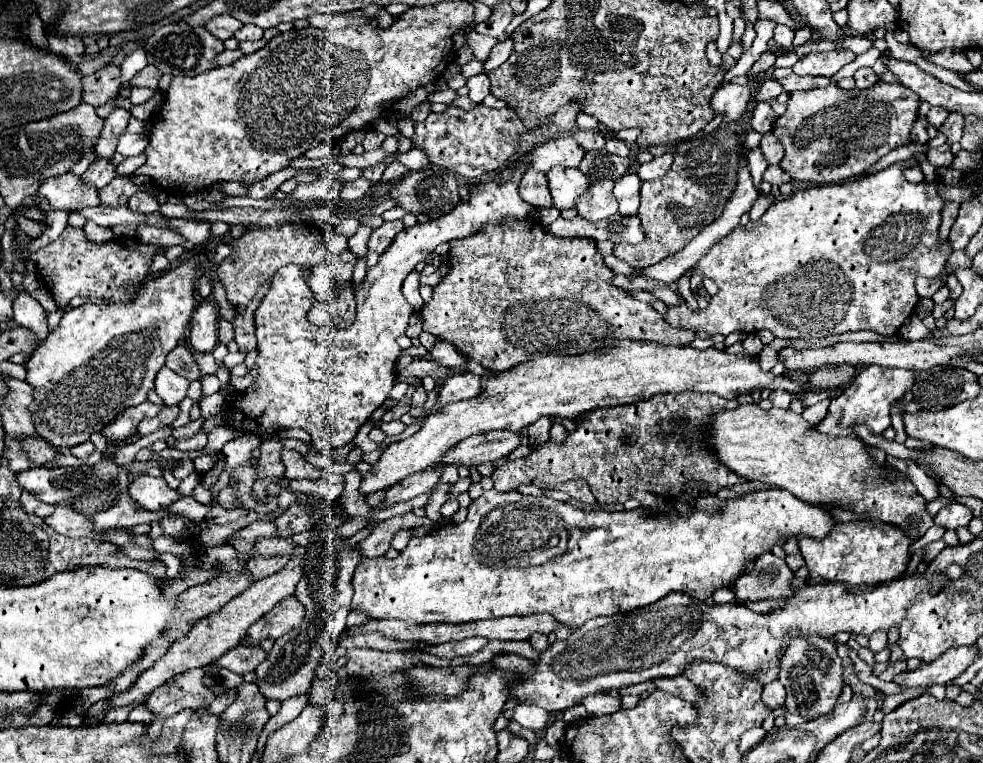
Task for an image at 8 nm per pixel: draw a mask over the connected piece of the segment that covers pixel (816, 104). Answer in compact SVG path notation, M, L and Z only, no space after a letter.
M878 82L866 90L842 90L840 86L824 86L808 92L792 92L788 110L774 122L774 136L782 142L786 154L780 166L796 180L810 184L838 184L860 176L868 166L878 162L890 150L912 142L912 126L918 118L920 98L898 82Z

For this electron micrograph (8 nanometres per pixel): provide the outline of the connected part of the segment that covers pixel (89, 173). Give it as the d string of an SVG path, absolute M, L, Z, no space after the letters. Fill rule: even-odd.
M98 158L90 164L90 168L82 174L82 178L92 184L102 188L104 184L108 184L108 180L112 180L112 176L116 176L116 166L108 160L108 158Z

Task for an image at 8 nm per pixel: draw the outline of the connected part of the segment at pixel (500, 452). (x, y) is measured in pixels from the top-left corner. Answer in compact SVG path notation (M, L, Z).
M488 432L484 436L472 436L450 448L440 456L434 468L444 470L446 466L478 466L506 458L520 444L518 432Z

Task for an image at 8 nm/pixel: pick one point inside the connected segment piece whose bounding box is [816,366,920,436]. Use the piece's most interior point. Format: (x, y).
(868, 400)

